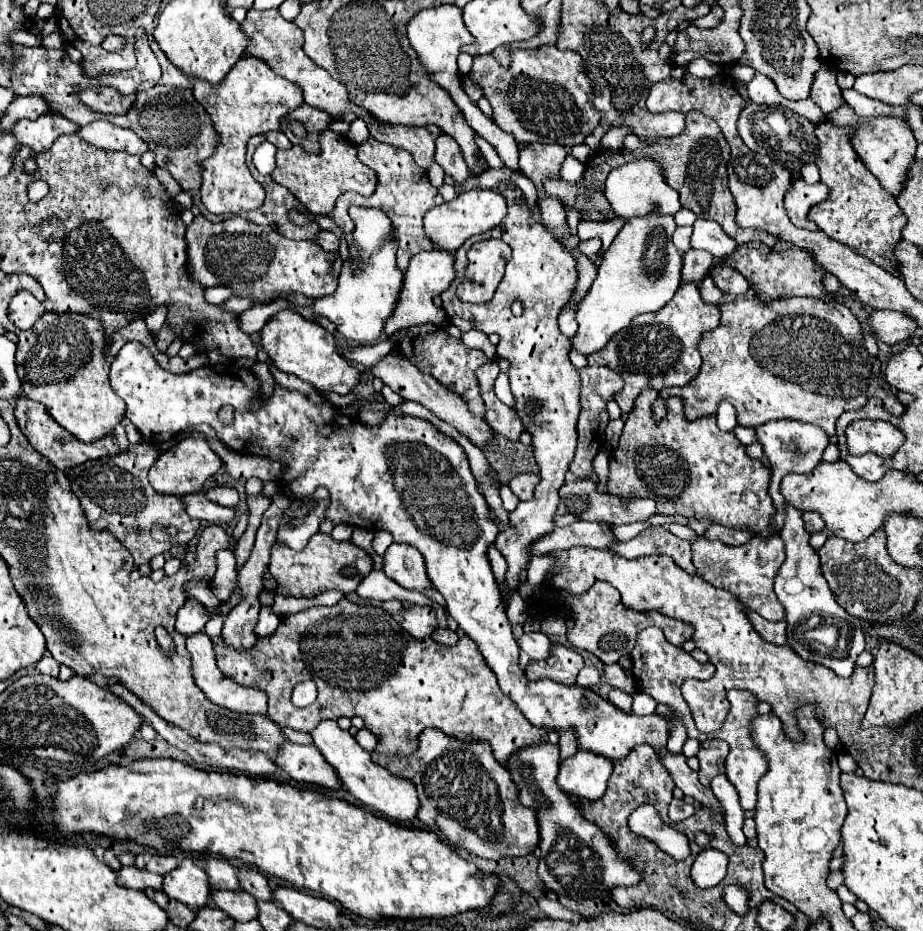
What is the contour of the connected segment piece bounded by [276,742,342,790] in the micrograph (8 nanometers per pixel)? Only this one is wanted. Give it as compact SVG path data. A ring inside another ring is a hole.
M286 742L276 756L276 764L280 764L280 768L284 768L284 772L290 774L296 782L316 784L330 790L342 788L336 770L324 760L324 756L320 756L320 750L316 746Z

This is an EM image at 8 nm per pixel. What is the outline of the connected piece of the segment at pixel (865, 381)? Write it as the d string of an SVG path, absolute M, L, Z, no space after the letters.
M736 298L720 304L720 324L714 330L702 334L698 342L700 356L704 364L700 368L700 376L692 380L692 384L680 388L664 388L662 398L678 396L684 400L684 408L688 420L698 420L708 414L716 414L720 402L730 402L736 408L736 418L740 426L760 426L770 420L800 420L810 422L834 436L836 420L846 410L858 410L866 404L870 396L876 396L884 402L884 408L900 416L904 406L898 402L892 388L880 378L880 360L864 350L860 344L860 322L856 316L838 302L818 302L812 298L788 298L776 300L770 306L760 304L760 300L752 298Z

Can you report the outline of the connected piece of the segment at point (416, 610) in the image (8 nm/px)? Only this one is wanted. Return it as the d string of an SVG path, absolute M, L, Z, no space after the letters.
M404 604L402 608L402 628L416 640L426 640L436 630L436 616L430 606Z

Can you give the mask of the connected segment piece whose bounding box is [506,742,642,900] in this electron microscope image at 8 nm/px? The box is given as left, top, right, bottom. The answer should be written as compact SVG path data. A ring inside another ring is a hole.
M542 742L522 750L516 750L506 766L518 788L518 802L526 808L536 810L540 842L538 842L538 876L548 890L558 896L580 898L604 898L616 886L634 886L642 880L642 872L636 870L624 856L614 848L612 838L588 822L580 808L556 788L558 774L558 744Z

